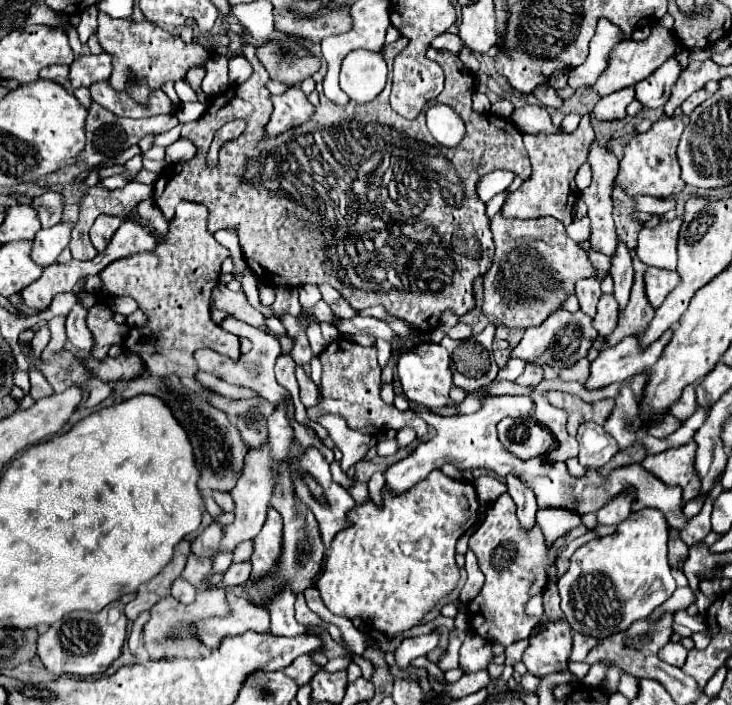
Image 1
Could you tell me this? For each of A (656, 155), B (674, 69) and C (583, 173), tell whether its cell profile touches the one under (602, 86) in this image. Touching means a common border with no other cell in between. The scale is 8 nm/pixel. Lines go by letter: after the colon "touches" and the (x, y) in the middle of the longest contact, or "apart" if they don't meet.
A: apart
B: touches (652, 71)
C: apart

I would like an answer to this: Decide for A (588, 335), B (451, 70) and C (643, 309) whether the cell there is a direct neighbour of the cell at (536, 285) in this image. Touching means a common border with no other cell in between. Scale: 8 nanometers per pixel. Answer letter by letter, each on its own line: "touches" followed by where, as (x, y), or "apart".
A: touches (543, 320)
B: touches (493, 247)
C: apart

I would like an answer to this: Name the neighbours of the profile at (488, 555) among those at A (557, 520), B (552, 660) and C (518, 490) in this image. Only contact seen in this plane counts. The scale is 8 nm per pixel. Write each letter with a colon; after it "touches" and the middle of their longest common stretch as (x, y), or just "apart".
A: touches (548, 538)
B: touches (535, 629)
C: touches (516, 512)

